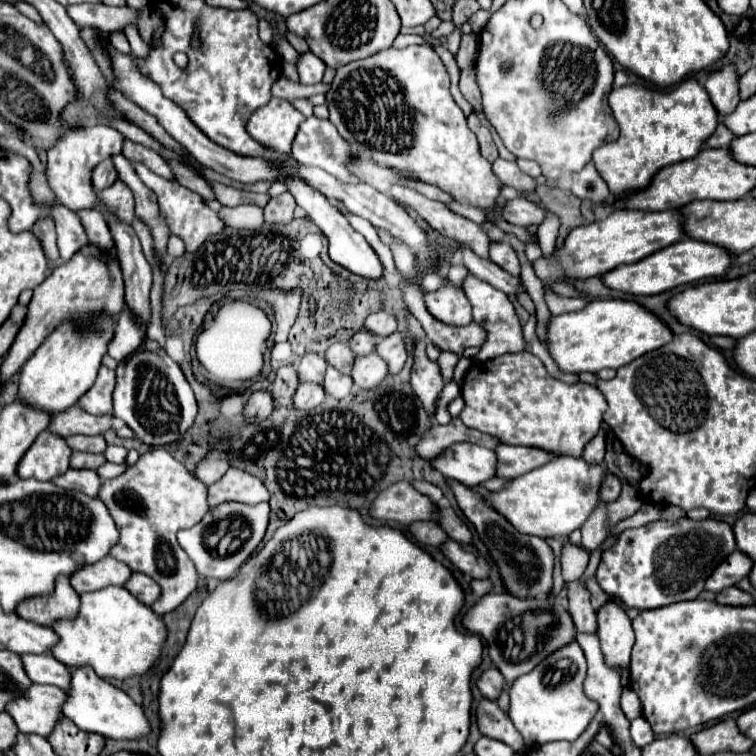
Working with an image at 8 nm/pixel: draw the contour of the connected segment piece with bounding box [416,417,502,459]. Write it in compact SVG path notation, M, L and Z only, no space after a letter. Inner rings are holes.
M456 417L448 425L432 425L426 431L426 435L422 437L422 441L416 445L416 451L424 459L434 459L434 457L442 455L442 451L450 449L450 445L456 445L456 443L478 443L488 449L496 449L498 445L502 445L502 443L498 443L496 437L470 429L470 427L462 425L462 421Z

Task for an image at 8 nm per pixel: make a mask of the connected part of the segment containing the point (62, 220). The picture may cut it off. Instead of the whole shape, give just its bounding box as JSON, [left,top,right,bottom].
[50,203,88,261]

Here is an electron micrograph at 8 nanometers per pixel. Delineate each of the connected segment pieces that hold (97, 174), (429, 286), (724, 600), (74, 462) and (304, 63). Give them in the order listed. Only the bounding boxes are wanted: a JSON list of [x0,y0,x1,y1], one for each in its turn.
[[92,159,118,191],[422,273,444,292],[716,587,754,605],[70,453,106,469],[298,53,326,85]]

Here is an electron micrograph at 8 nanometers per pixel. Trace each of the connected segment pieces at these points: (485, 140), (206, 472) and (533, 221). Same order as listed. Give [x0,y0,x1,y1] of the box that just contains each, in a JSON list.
[[468,113,498,161],[198,453,228,485],[502,199,544,225]]

